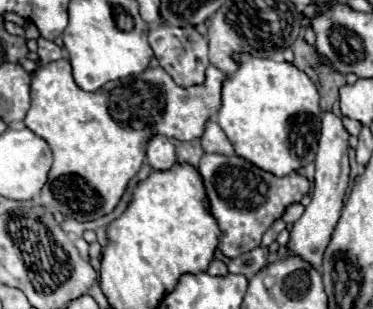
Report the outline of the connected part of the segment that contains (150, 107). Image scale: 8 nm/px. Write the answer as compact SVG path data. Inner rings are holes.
M66 58L38 66L32 72L32 106L24 124L42 136L54 152L54 164L40 200L76 220L96 220L110 214L128 180L140 170L146 144L156 132L176 140L202 136L204 122L220 109L220 82L224 82L224 72L216 66L208 66L204 86L190 86L188 90L176 86L164 70L146 68L138 76L108 82L98 92L84 92L74 82ZM78 176L86 182L78 182Z

